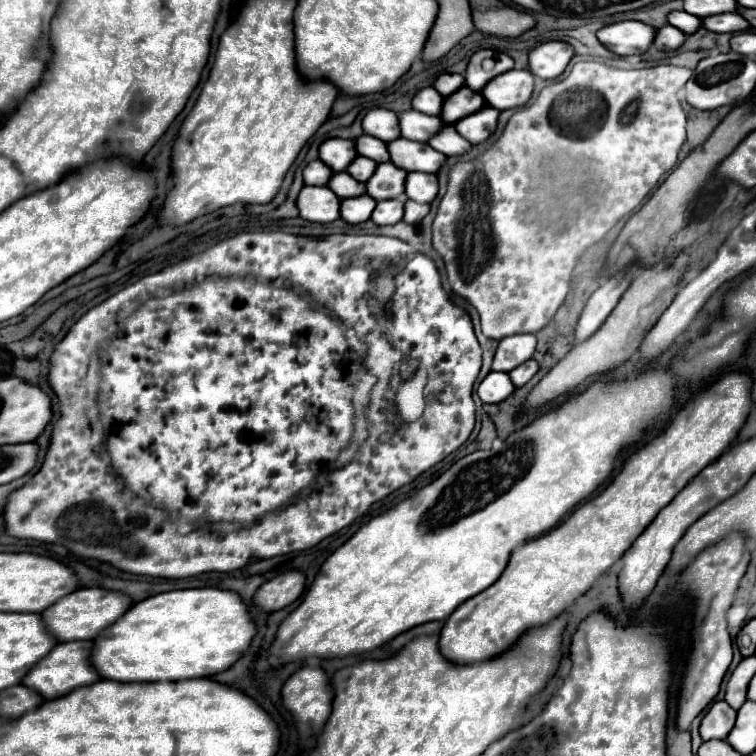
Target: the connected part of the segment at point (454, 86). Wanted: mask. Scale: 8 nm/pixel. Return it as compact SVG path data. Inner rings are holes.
M442 73L442 75L438 75L436 81L434 81L434 89L436 89L442 97L452 95L452 93L458 91L462 85L464 85L464 77L458 75L458 73Z

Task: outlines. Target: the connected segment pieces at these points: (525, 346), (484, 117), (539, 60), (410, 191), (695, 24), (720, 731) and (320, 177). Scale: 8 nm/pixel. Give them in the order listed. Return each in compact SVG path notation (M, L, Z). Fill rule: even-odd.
M530 333L510 335L510 337L502 339L496 349L496 355L494 355L492 371L506 371L506 373L512 371L514 367L528 361L532 357L534 349L536 349L536 337Z
M486 105L486 107L482 107L482 109L478 109L476 113L466 115L466 117L462 117L460 121L456 121L454 127L456 127L456 131L458 131L464 139L468 139L470 143L482 143L482 141L486 141L486 139L492 135L492 131L496 129L498 113L500 113L498 109Z
M546 41L528 53L528 69L534 77L556 79L564 73L574 49L564 41Z
M408 173L406 177L406 197L420 201L420 203L432 203L432 199L438 193L438 179L430 173Z
M672 11L668 15L668 23L674 25L674 27L678 27L680 31L684 31L686 35L694 33L702 25L702 21L698 17L694 17L694 15L686 13L686 11Z
M714 701L700 723L702 741L726 739L736 721L736 711L726 701Z
M316 159L304 167L302 177L304 177L304 185L326 185L332 173L328 171L326 165L322 165L320 159Z

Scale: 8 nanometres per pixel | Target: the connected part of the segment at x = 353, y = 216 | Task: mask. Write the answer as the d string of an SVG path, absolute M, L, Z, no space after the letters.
M358 195L350 199L340 201L340 217L348 223L362 223L370 219L370 213L374 211L376 201L370 195Z

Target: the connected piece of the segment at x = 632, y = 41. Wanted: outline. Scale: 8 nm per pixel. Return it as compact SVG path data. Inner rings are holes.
M620 21L598 31L598 39L616 55L642 55L648 51L656 29L640 21Z

